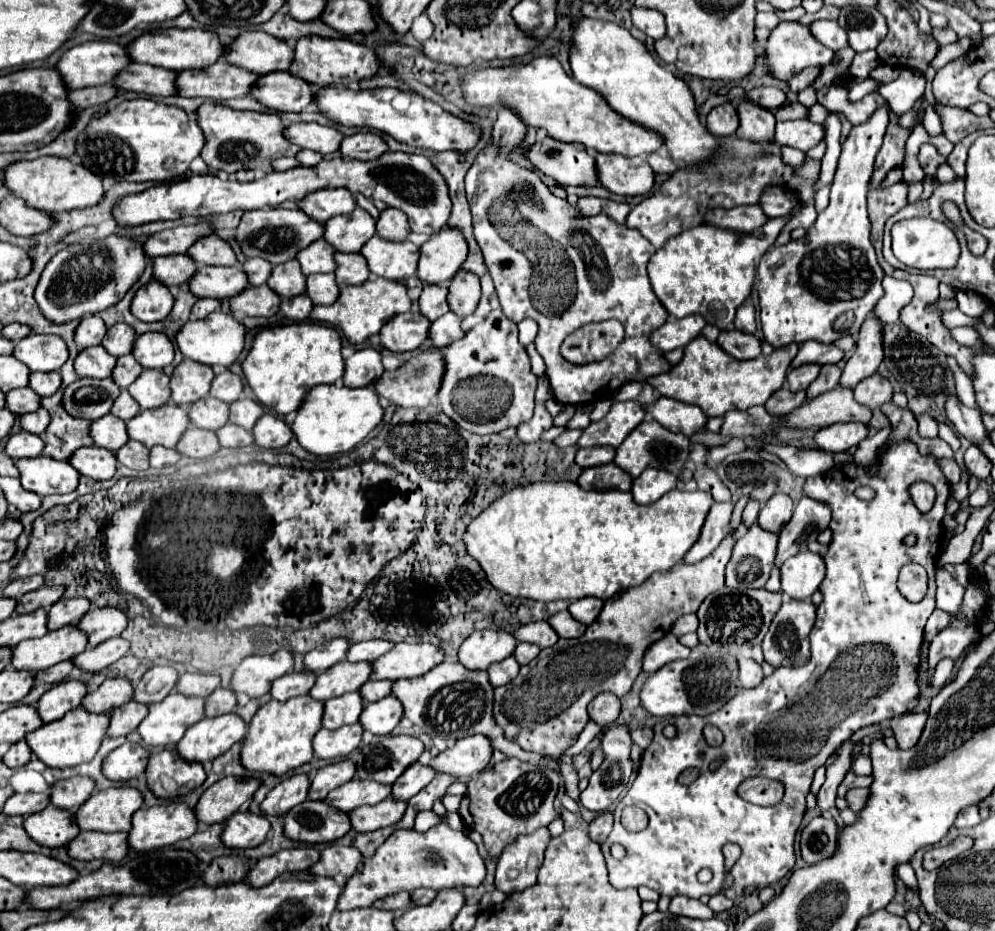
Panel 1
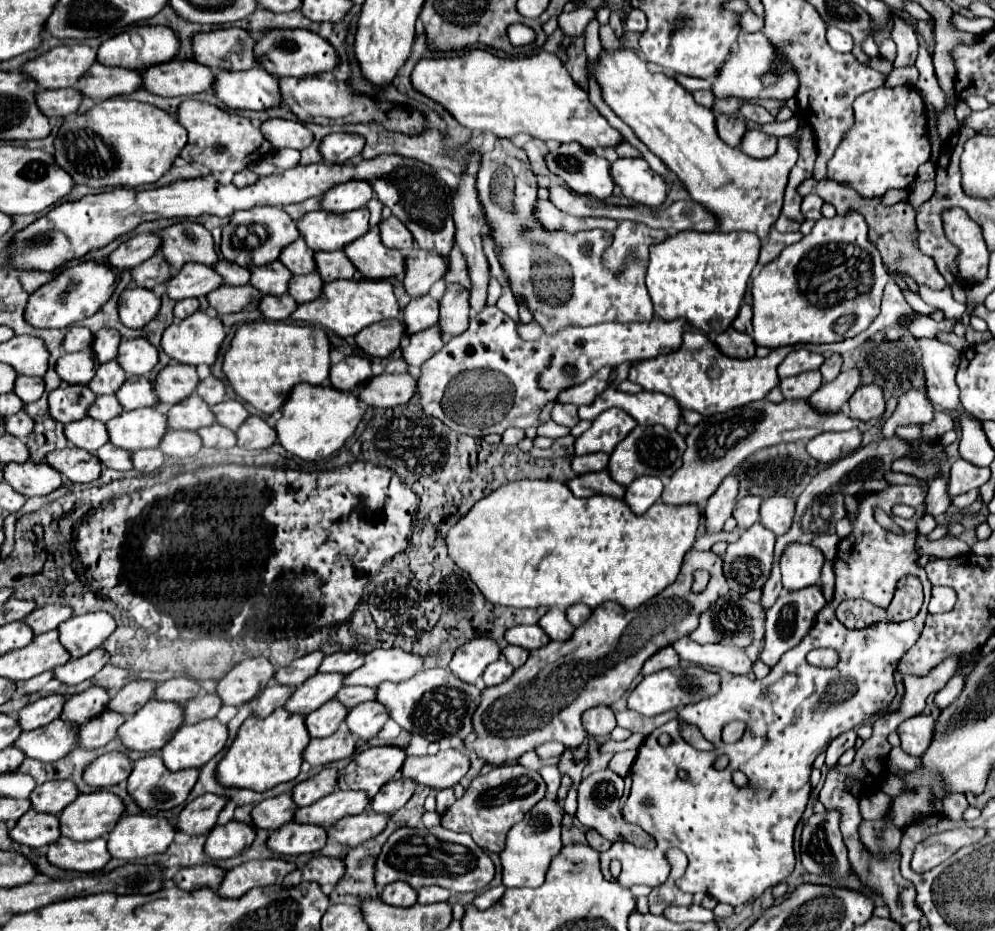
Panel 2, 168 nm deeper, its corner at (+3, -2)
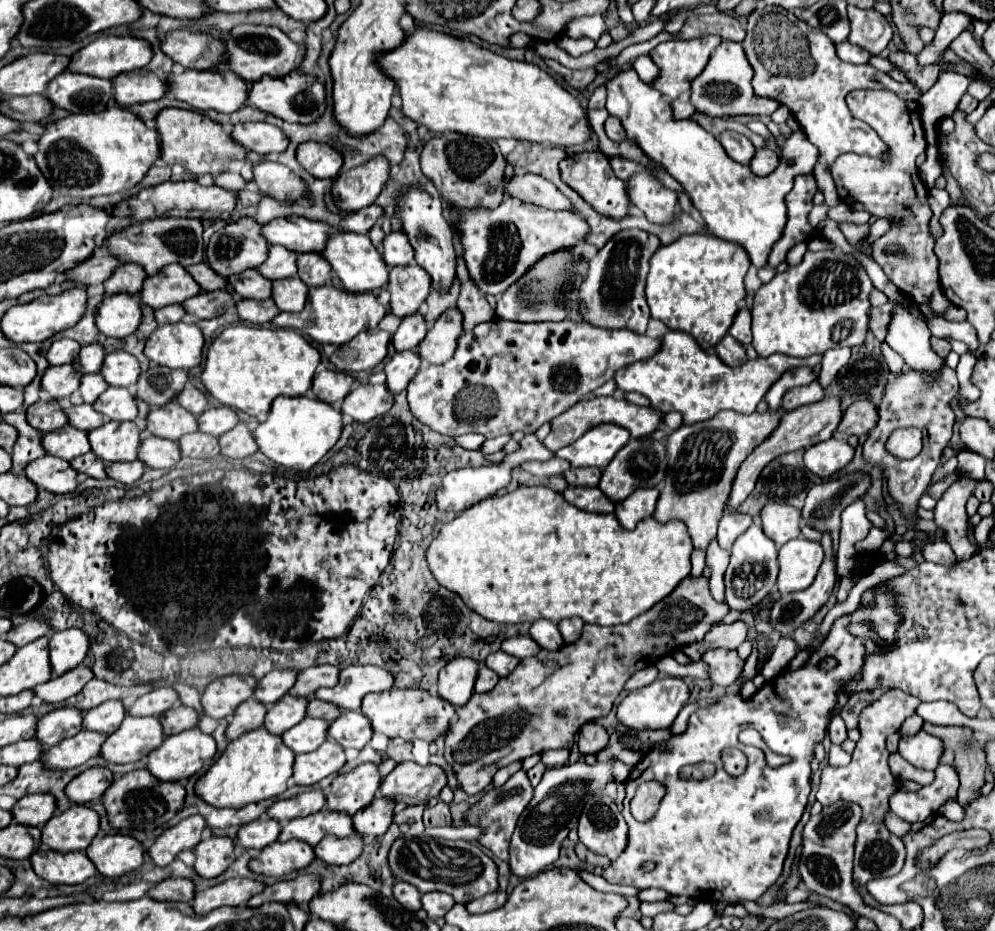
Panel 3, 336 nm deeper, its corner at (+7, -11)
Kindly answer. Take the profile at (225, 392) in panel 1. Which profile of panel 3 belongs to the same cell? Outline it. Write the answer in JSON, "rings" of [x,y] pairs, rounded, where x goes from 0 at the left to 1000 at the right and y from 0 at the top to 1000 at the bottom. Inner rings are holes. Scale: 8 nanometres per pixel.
{"rings":[[[192,410],[186,412],[184,421],[178,425],[178,432],[180,432],[184,438],[188,438],[190,443],[194,443],[196,447],[200,447],[200,443],[206,443],[206,438],[208,438],[208,434],[210,434],[208,425],[206,425],[200,417],[196,417]]]}

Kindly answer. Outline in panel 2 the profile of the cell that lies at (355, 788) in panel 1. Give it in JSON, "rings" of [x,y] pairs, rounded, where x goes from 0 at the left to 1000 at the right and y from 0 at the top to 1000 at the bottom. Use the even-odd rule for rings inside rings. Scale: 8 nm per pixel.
{"rings":[[[337,847],[333,854],[317,860],[315,865],[296,871],[296,884],[333,888],[347,875],[361,875],[371,867],[371,856],[367,850],[343,850]]]}

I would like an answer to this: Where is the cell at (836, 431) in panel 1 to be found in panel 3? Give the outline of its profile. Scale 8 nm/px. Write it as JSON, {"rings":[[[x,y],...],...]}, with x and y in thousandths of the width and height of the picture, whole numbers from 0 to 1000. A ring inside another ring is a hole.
{"rings":[[[833,470],[829,475],[823,475],[811,481],[807,488],[807,494],[817,509],[821,509],[823,513],[833,513],[835,509],[849,503],[855,496],[857,488],[859,488],[859,481],[853,479],[849,473]]]}

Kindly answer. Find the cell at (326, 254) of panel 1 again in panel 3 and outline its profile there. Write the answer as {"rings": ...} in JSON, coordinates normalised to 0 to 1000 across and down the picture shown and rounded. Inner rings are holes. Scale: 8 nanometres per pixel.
{"rings":[[[272,264],[270,277],[258,288],[270,301],[284,301],[298,294],[298,271],[282,264]]]}

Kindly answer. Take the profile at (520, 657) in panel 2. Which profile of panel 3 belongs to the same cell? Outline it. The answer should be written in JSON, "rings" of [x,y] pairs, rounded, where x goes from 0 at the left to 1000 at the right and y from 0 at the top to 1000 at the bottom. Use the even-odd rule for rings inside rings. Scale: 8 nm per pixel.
{"rings":[[[502,698],[502,700],[495,700],[493,705],[489,705],[487,713],[489,713],[495,722],[499,722],[504,728],[508,728],[508,726],[512,726],[512,724],[520,718],[522,709],[520,709],[518,705],[512,705],[512,702],[508,702],[508,700]]]}

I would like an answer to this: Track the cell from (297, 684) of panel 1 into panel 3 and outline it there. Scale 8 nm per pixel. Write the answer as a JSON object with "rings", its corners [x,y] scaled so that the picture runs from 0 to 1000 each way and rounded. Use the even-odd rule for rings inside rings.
{"rings":[[[252,750],[252,752],[246,752],[236,769],[232,771],[230,780],[228,780],[228,793],[240,793],[242,788],[246,786],[252,786],[252,784],[258,784],[264,780],[264,773],[266,773],[266,767],[268,767],[268,758],[262,756],[260,752]]]}

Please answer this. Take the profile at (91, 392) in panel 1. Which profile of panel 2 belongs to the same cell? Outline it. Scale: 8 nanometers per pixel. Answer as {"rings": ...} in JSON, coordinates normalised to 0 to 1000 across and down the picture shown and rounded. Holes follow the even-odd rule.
{"rings":[[[59,414],[47,424],[49,446],[59,454],[71,454],[87,448],[89,435],[95,431],[95,422],[87,414]]]}

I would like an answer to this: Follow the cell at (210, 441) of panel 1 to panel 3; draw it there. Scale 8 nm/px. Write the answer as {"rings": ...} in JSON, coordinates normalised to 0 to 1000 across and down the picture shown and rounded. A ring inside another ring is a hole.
{"rings":[[[146,468],[144,477],[140,479],[140,494],[144,494],[148,503],[170,505],[182,494],[182,481],[178,475],[158,468]]]}

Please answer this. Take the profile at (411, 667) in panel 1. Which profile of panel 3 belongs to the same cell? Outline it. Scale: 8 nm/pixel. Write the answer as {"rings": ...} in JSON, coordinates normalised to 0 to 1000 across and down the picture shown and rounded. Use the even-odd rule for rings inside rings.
{"rings":[[[349,715],[341,724],[341,735],[335,739],[321,739],[317,750],[335,754],[345,763],[363,758],[363,752],[371,743],[385,743],[397,737],[397,726],[381,715]]]}

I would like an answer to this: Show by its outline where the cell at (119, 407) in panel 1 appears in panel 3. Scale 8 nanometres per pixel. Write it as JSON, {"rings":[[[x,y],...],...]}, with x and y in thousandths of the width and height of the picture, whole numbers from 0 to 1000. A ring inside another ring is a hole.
{"rings":[[[63,432],[63,440],[67,440],[67,449],[69,455],[81,462],[93,462],[104,458],[106,449],[104,445],[99,445],[91,434],[81,434],[81,436],[71,436],[69,432]]]}

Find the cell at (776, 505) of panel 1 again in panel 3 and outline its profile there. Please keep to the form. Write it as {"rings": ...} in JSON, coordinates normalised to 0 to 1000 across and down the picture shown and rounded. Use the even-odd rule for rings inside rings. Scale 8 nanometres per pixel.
{"rings":[[[771,541],[765,548],[765,567],[767,571],[785,589],[789,582],[799,580],[805,571],[803,548],[793,541]]]}

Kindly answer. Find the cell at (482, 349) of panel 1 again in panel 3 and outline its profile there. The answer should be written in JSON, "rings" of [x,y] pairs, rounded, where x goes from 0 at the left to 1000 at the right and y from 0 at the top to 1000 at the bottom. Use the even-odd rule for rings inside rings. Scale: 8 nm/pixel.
{"rings":[[[495,342],[465,359],[453,387],[423,395],[409,417],[409,430],[415,447],[419,447],[427,458],[445,468],[457,470],[477,464],[487,470],[499,470],[504,466],[516,466],[520,462],[534,466],[544,455],[554,453],[558,447],[566,445],[570,438],[590,427],[598,417],[614,408],[622,395],[640,387],[650,387],[658,382],[662,374],[664,363],[654,365],[630,352],[610,354],[586,344],[526,348]]]}

